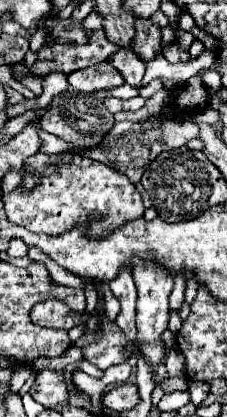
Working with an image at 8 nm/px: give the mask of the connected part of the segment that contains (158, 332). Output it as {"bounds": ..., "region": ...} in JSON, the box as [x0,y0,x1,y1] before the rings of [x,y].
{"bounds":[134,269,172,365],"region":[[[136,269],[134,273],[134,283],[138,289],[138,315],[136,315],[136,325],[138,325],[138,349],[146,363],[158,365],[166,357],[166,347],[162,341],[162,333],[168,329],[168,317],[170,317],[170,307],[168,307],[168,295],[172,291],[172,277],[160,277],[160,273],[152,273],[152,269]]]}

